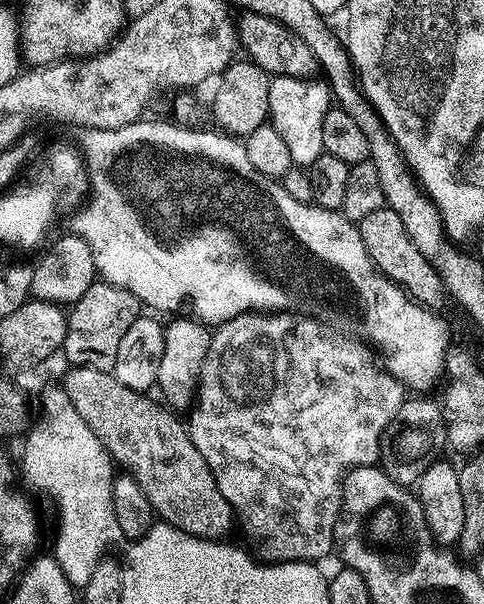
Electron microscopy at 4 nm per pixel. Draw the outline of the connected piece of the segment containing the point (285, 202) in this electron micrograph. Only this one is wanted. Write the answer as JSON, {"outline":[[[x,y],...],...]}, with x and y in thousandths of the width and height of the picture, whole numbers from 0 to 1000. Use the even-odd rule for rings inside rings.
{"outline":[[[287,197],[275,200],[264,210],[246,214],[182,214],[167,222],[165,253],[184,286],[182,320],[186,328],[190,325],[194,328],[188,329],[186,339],[171,338],[167,341],[171,346],[155,356],[149,384],[165,396],[174,396],[174,402],[182,402],[194,430],[194,450],[209,464],[223,467],[225,472],[256,475],[256,482],[281,488],[281,495],[300,510],[304,505],[310,512],[351,518],[343,522],[390,522],[428,541],[448,541],[471,528],[488,528],[488,522],[527,515],[614,515],[624,522],[663,522],[667,526],[700,525],[702,530],[717,531],[733,545],[725,546],[742,560],[758,561],[787,579],[793,591],[798,584],[798,611],[822,631],[829,631],[841,646],[888,647],[897,629],[903,624],[907,629],[917,618],[921,586],[934,571],[930,545],[905,526],[903,517],[849,498],[822,472],[791,459],[758,422],[752,396],[744,396],[744,382],[733,368],[721,366],[705,349],[665,346],[647,336],[630,339],[603,329],[603,323],[595,323],[595,316],[587,316],[587,310],[568,295],[537,290],[537,283],[521,276],[508,242],[490,225],[469,224],[459,217],[432,220],[426,214],[386,210],[374,204],[349,207],[343,200],[302,199]]]}

